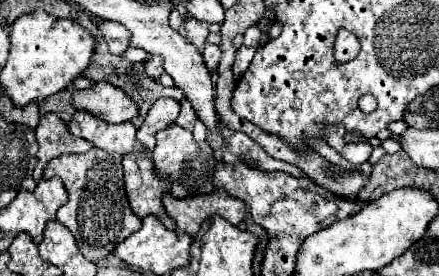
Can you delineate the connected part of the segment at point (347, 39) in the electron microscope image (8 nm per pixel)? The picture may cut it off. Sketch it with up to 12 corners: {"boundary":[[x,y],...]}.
{"boundary":[[340,29],[334,44],[339,62],[355,58],[359,44],[353,33]]}

